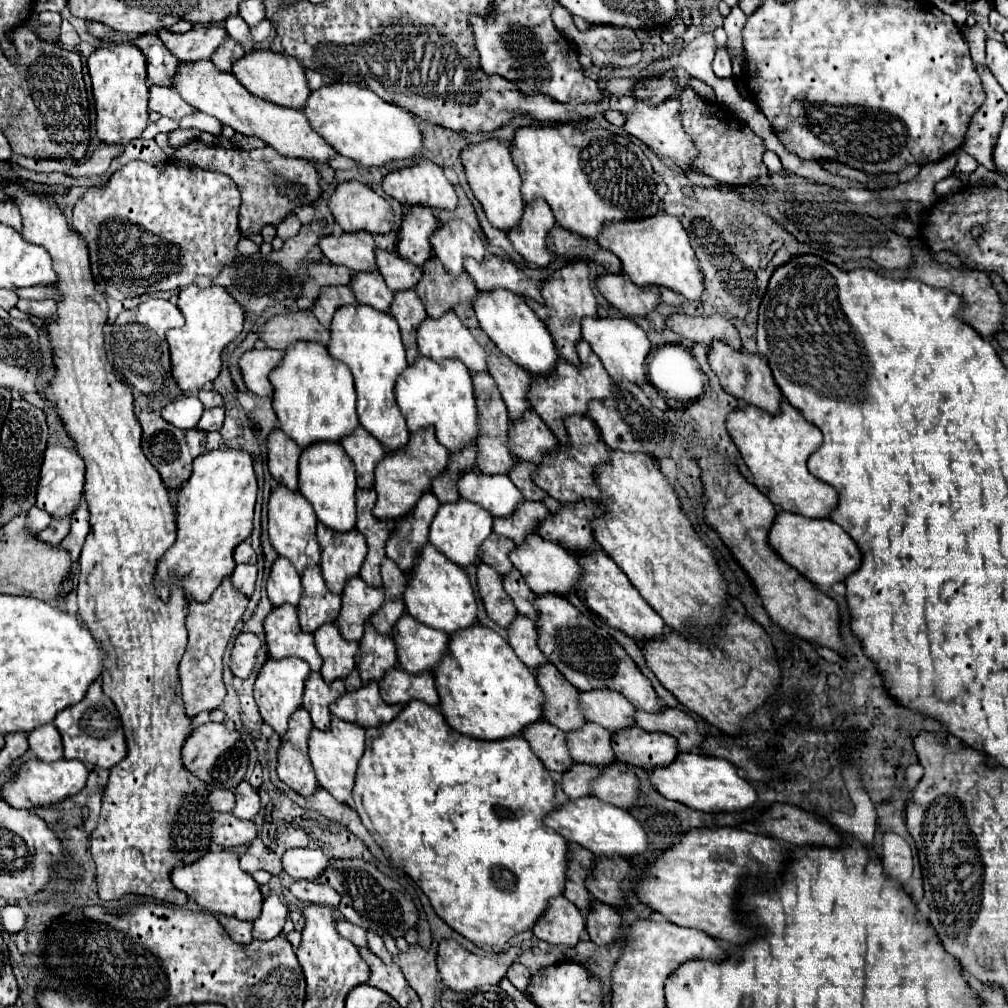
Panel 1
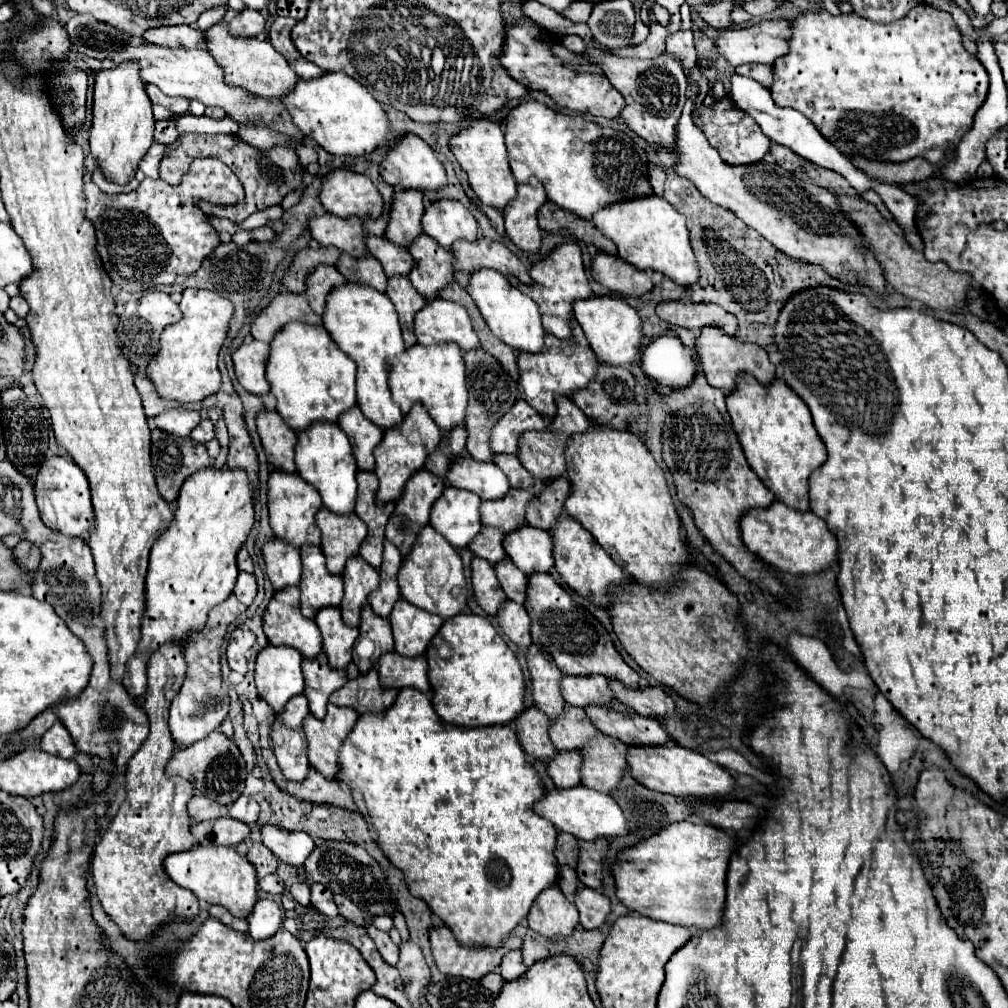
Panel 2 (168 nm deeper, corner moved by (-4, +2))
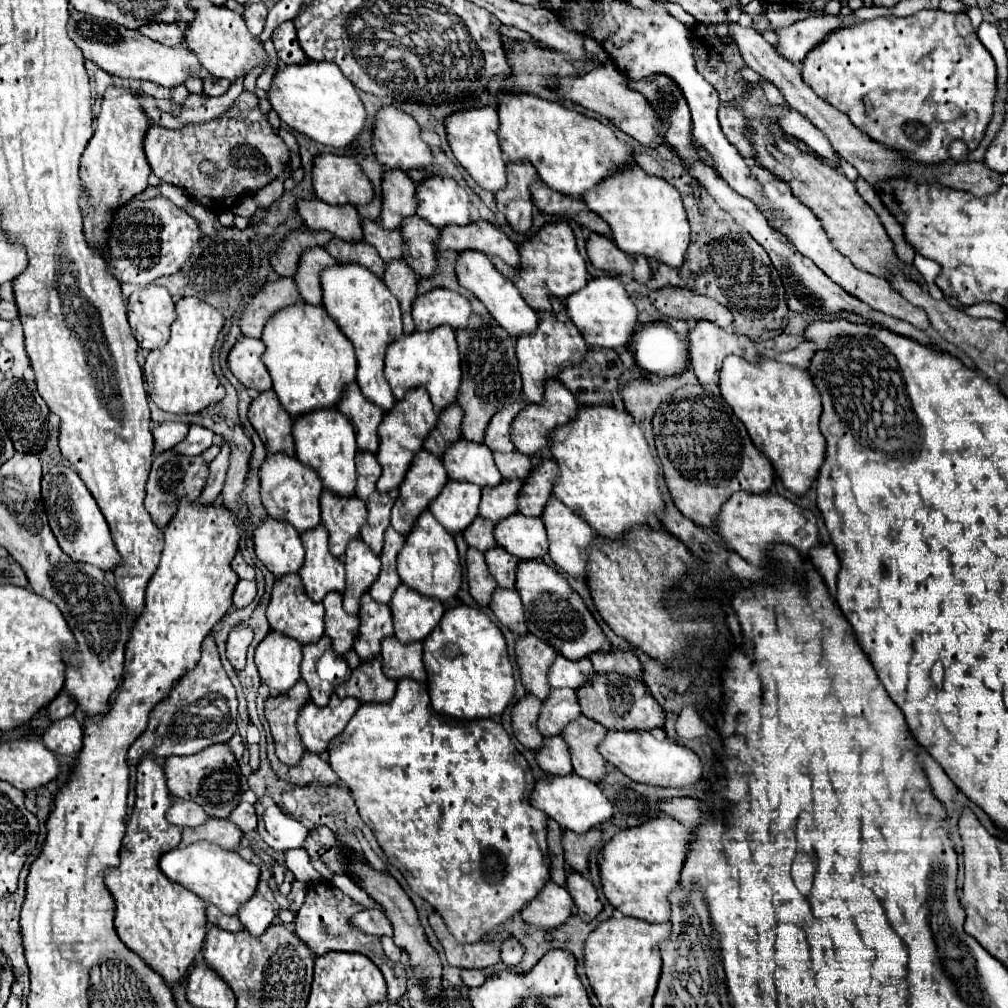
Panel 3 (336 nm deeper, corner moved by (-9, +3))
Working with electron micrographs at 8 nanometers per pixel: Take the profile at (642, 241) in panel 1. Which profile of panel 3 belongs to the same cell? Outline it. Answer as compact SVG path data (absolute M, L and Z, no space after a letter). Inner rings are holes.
M634 165L634 169L618 171L598 183L584 195L584 203L610 225L614 243L620 251L628 255L652 257L672 269L680 269L680 265L684 265L690 243L690 225L680 193L668 181L648 175L644 169Z

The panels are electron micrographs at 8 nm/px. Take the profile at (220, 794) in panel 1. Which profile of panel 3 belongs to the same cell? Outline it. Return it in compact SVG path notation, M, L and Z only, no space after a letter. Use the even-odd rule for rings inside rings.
M178 799L174 801L172 809L168 809L166 817L170 823L178 827L198 827L210 819L204 813L204 809L200 809L200 805L194 805L194 801L178 801Z

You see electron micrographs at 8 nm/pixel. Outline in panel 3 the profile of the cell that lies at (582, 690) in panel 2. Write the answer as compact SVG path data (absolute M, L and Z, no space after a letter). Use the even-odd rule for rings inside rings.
M562 655L556 657L554 665L550 667L548 681L552 687L568 687L568 689L580 689L586 681L590 681L596 675L592 669L592 663L582 659L582 661L568 661Z

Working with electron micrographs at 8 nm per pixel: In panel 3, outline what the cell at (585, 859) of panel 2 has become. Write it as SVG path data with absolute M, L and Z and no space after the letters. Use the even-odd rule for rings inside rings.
M594 827L594 829L590 829L588 833L578 835L578 833L566 829L562 843L564 843L566 863L568 863L574 871L586 875L586 873L588 873L588 855L590 855L590 851L592 851L594 847L600 847L600 845L602 845L602 831Z

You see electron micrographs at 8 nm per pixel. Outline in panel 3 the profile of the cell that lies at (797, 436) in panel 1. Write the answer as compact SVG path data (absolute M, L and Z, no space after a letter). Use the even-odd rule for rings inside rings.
M730 355L720 369L720 391L726 403L732 407L734 415L746 425L752 443L772 463L782 485L794 495L802 497L810 489L814 479L818 477L820 465L824 463L824 457L826 457L826 441L818 429L818 419L822 413L820 395L814 383L810 381L808 371L786 365L786 363L778 363L768 357L760 359L758 363L748 363L736 355Z

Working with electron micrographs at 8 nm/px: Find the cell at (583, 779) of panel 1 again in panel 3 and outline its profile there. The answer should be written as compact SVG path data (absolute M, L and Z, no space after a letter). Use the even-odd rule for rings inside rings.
M552 737L552 739L544 739L542 749L536 751L536 761L540 765L540 769L548 775L570 775L572 769L572 761L570 761L570 753L568 753L568 745L562 737Z

